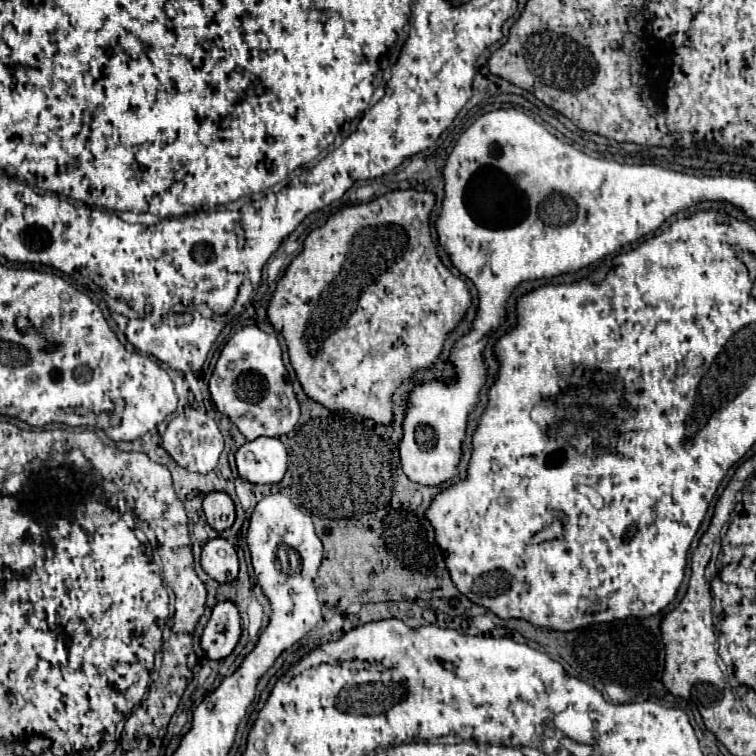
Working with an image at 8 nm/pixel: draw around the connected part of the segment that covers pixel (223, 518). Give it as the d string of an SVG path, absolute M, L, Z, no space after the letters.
M215 491L215 493L209 493L205 499L203 499L203 509L205 509L205 517L207 517L207 523L215 529L215 531L225 531L233 525L235 521L235 505L233 505L233 499L223 493L223 491Z

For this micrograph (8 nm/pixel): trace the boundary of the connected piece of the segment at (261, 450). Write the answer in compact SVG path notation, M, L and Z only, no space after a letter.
M257 437L235 453L237 471L251 483L279 483L287 471L287 449L277 437Z

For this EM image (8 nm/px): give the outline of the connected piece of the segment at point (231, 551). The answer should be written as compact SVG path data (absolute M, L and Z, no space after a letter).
M221 537L207 541L201 553L201 567L219 583L235 581L239 573L239 557L235 547Z

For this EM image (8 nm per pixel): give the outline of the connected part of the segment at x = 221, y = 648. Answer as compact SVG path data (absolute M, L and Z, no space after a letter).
M231 601L217 603L211 619L201 635L201 647L209 659L227 657L241 637L241 617L239 609Z

